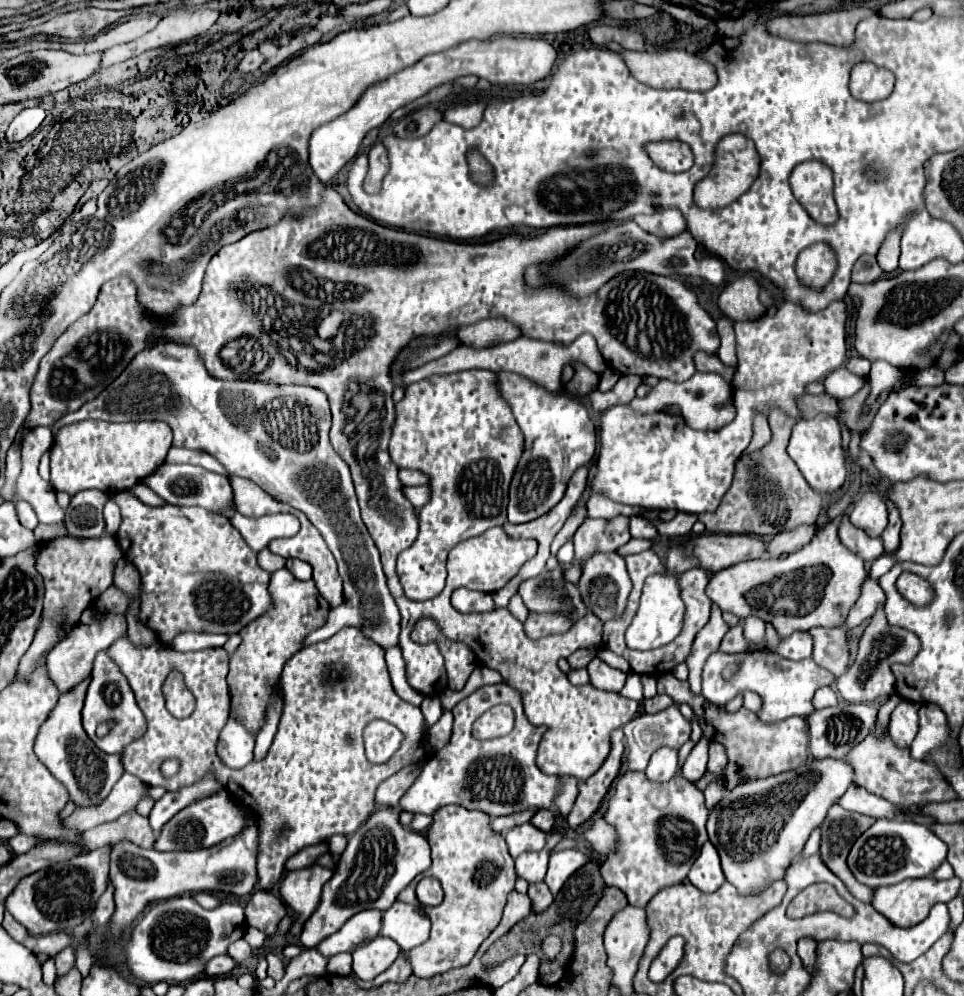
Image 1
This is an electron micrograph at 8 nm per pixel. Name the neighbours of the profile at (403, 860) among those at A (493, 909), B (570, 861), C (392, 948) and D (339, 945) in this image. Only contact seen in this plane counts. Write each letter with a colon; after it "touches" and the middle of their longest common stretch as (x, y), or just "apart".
A: touches (421, 872)
B: apart
C: apart
D: touches (347, 920)

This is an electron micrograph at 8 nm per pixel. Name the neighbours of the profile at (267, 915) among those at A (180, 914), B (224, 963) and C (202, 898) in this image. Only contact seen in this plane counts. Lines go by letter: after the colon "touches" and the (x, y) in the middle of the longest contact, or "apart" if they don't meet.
A: touches (244, 915)
B: apart
C: apart

